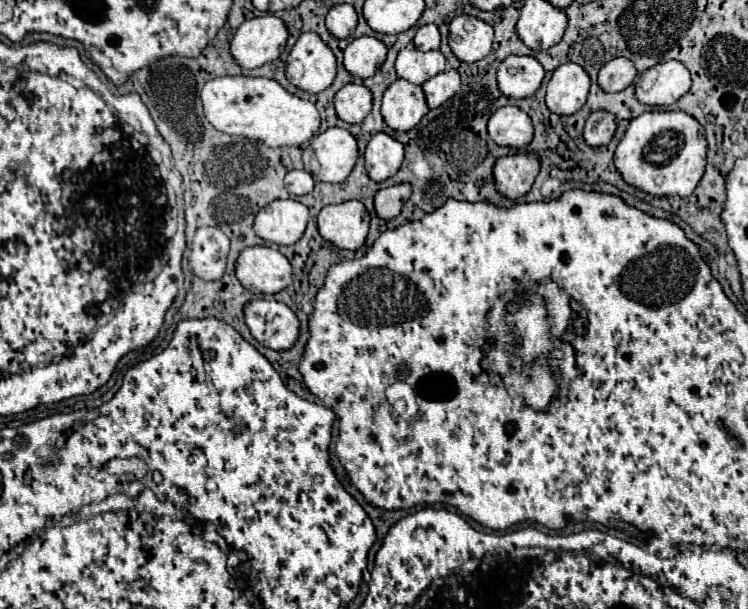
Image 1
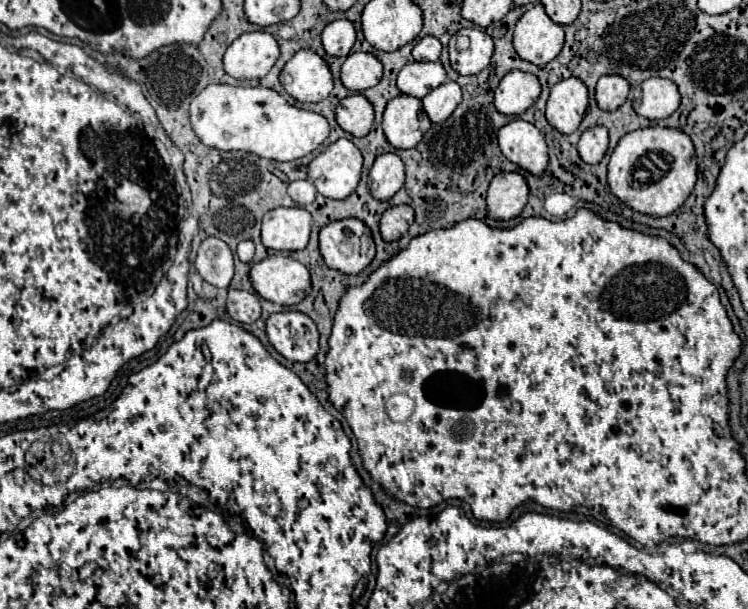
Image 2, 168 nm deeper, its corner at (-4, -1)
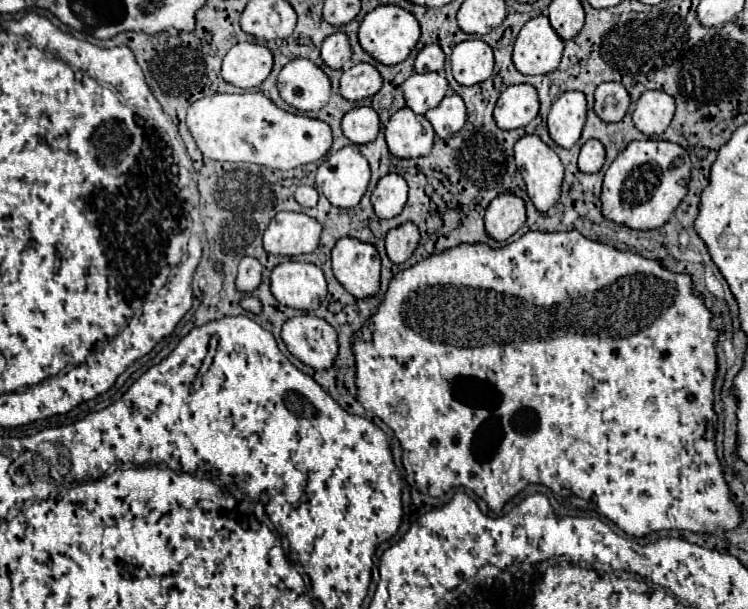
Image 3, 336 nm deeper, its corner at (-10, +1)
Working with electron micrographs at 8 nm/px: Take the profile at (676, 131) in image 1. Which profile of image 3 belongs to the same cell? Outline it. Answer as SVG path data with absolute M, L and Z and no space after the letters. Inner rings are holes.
M634 140L610 164L602 188L602 214L636 230L660 228L688 194L690 154L670 140Z

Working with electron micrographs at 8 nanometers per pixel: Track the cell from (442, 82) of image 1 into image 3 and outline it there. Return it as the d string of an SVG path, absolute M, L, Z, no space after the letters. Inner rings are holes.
M448 94L442 98L442 102L426 112L426 118L434 126L434 132L440 138L450 138L456 134L464 122L466 122L466 106L460 94Z

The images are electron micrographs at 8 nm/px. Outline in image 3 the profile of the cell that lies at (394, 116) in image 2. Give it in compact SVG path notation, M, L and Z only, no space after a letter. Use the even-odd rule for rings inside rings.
M408 106L392 114L384 134L388 150L398 158L426 156L434 144L432 124L424 116L414 114Z

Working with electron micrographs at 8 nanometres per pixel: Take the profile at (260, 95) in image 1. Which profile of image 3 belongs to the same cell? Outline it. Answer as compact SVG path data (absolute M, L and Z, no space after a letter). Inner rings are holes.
M262 92L204 96L188 108L186 124L204 156L226 162L254 162L278 170L316 162L332 146L332 130L326 122L286 112Z

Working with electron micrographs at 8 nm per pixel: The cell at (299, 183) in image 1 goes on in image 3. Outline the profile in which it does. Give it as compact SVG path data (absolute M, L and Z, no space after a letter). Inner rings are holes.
M298 186L294 196L298 204L304 208L314 208L318 204L318 190L314 186Z

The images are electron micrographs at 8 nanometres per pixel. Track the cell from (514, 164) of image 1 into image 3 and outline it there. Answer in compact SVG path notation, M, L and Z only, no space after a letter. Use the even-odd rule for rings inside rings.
M514 192L498 194L490 202L486 216L484 216L486 232L500 242L510 238L514 232L518 232L522 228L524 220L526 220L524 200L518 198Z

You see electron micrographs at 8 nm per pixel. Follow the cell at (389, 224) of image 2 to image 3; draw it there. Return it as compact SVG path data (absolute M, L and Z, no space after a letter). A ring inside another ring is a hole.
M404 222L396 228L392 228L386 234L388 258L396 264L408 260L410 254L416 250L418 240L420 240L420 232L418 232L418 226L414 222Z

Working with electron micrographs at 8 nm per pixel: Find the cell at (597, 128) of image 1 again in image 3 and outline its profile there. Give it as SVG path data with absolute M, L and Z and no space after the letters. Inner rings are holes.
M590 138L582 150L580 150L580 158L578 158L578 168L586 174L592 174L592 172L598 172L602 166L604 166L604 156L606 156L606 150L602 146L600 140L596 138Z

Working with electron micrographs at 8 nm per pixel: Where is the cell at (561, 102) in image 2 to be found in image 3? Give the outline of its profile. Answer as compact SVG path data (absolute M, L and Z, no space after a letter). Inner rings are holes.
M580 90L564 92L548 114L548 132L562 148L572 148L586 122L586 96Z

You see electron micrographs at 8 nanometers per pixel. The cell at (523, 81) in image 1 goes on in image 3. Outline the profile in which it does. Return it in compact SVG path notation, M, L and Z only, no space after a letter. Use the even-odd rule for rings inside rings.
M514 84L508 86L494 108L494 118L496 124L504 130L514 130L522 128L528 122L532 122L538 114L538 92L530 84Z

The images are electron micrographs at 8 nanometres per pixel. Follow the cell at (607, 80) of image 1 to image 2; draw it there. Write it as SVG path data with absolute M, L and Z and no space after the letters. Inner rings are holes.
M602 76L596 84L596 102L602 110L616 110L626 102L626 96L630 92L630 84L628 80L624 80L622 76Z

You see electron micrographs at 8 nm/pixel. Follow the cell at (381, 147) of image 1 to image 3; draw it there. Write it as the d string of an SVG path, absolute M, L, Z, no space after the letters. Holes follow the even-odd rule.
M386 174L378 180L378 186L372 192L372 206L378 218L392 218L400 214L408 198L408 184L400 174Z

